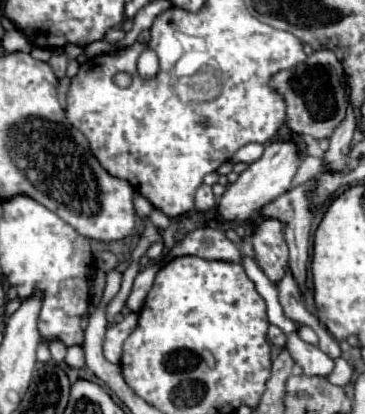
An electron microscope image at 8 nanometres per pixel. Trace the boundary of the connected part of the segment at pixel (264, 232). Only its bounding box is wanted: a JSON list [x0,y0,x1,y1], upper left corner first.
[252,219,288,285]

